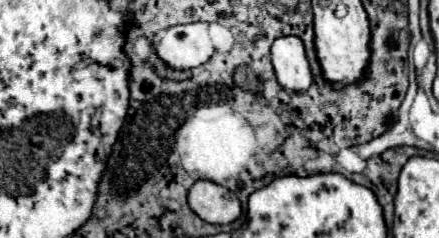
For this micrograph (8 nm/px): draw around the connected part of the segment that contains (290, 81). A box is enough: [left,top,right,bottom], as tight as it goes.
[271,36,311,92]

